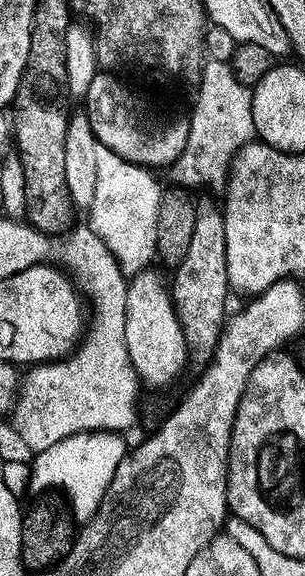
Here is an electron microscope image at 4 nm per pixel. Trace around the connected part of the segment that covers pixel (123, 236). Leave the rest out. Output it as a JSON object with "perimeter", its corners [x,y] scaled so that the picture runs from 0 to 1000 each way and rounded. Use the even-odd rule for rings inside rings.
{"perimeter":[[[321,250],[315,330],[305,332],[302,356],[285,365],[289,389],[305,403],[341,417],[348,429],[367,438],[370,448],[393,460],[393,470],[420,484],[485,465],[511,451],[508,424],[515,422],[515,359],[534,344],[534,328],[505,307],[492,292],[449,286],[436,280],[413,280],[357,255]]]}

